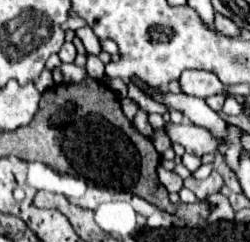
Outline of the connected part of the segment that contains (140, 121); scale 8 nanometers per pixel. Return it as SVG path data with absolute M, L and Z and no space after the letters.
M140 110L140 112L136 114L136 118L134 118L134 128L136 128L140 134L146 134L146 138L152 138L154 130L150 128L150 124L148 124L146 116L148 116L148 114L146 114L144 110Z

